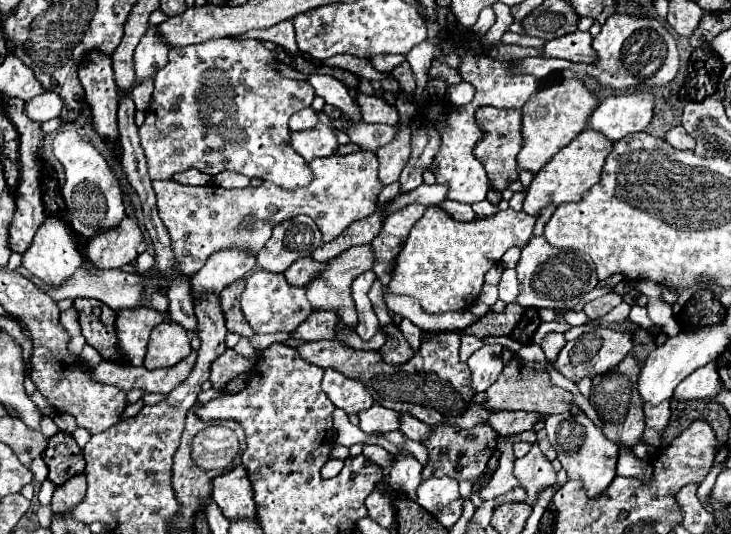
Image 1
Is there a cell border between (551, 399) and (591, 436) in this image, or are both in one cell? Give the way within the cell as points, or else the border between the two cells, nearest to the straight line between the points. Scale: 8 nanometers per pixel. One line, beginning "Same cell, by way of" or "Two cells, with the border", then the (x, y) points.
Two cells, with the border (543, 418), (548, 415), (564, 414), (570, 412)

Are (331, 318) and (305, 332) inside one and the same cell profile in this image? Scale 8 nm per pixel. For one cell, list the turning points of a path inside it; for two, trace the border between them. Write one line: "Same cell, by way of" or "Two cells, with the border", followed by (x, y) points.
Same cell, by way of (331, 329)

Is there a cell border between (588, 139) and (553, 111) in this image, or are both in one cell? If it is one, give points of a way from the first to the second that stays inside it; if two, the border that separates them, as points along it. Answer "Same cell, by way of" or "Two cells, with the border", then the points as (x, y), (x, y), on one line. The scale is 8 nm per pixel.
Two cells, with the border (535, 174), (540, 169), (543, 169), (566, 145), (569, 145), (588, 127)

